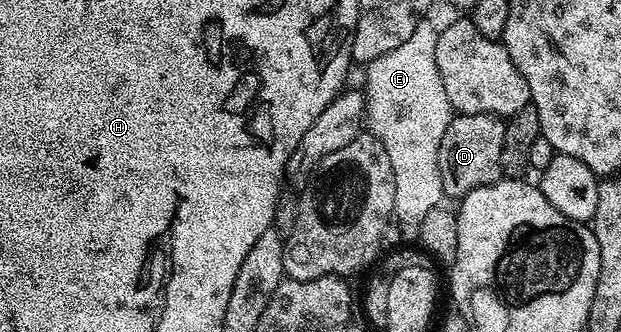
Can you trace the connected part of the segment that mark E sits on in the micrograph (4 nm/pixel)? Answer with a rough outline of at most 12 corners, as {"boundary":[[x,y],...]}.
{"boundary":[[438,26],[368,62],[365,111],[395,175],[396,220],[442,204],[451,106]]}

